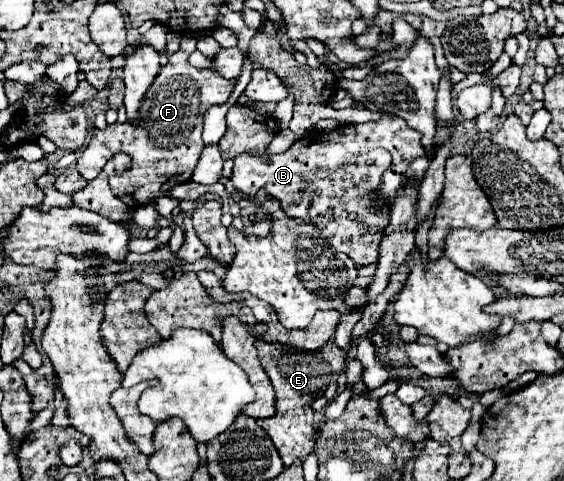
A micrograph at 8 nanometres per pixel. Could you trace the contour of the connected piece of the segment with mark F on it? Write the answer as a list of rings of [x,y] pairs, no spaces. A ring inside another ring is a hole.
[[[181,50],[171,54],[167,66],[161,68],[155,84],[151,84],[147,100],[143,100],[141,122],[111,124],[107,130],[93,130],[89,146],[75,162],[77,172],[85,180],[93,180],[103,170],[107,160],[119,152],[125,152],[131,156],[131,172],[117,174],[119,184],[109,184],[111,190],[119,196],[127,196],[121,200],[129,200],[127,204],[133,206],[145,206],[159,196],[167,196],[171,188],[191,178],[203,152],[203,114],[215,104],[225,104],[233,92],[233,84],[233,80],[225,80],[215,70],[193,68],[187,62],[187,54]]]

